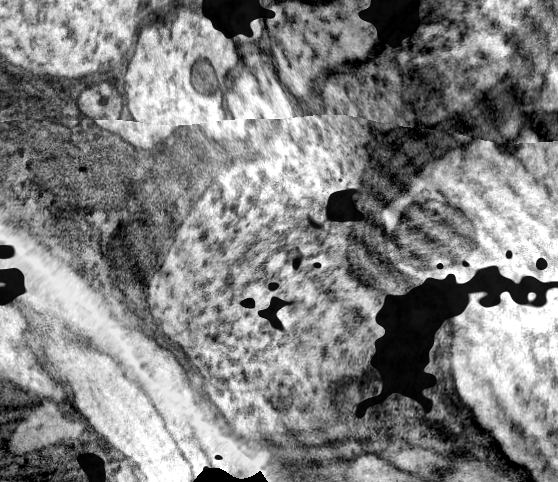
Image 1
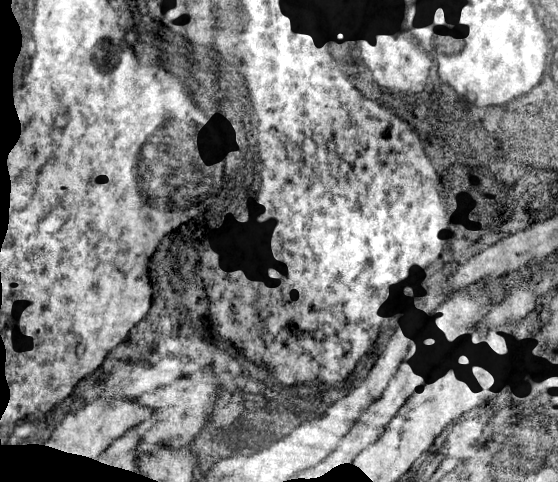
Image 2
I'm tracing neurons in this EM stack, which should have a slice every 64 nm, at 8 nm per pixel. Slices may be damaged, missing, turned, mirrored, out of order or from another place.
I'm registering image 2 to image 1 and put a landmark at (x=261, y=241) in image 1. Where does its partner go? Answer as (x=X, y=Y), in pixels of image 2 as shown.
(x=349, y=165)

